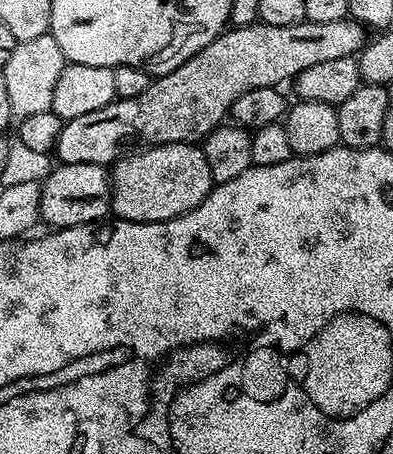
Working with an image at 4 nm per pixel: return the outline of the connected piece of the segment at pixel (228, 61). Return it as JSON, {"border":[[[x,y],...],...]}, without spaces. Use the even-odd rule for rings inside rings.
{"border":[[[350,19],[337,23],[313,23],[309,20],[298,21],[289,27],[273,27],[256,23],[228,28],[213,39],[197,55],[185,59],[181,67],[169,71],[164,77],[155,77],[141,91],[141,95],[120,97],[110,101],[101,111],[89,111],[89,115],[81,115],[72,121],[63,123],[63,130],[57,139],[53,153],[59,156],[62,164],[93,163],[110,167],[116,160],[132,151],[138,151],[153,145],[169,143],[199,143],[220,125],[230,114],[233,103],[245,95],[245,91],[253,91],[253,87],[283,87],[294,82],[305,67],[314,67],[317,63],[329,63],[329,59],[345,59],[362,53],[369,40],[369,33],[364,26]]]}

